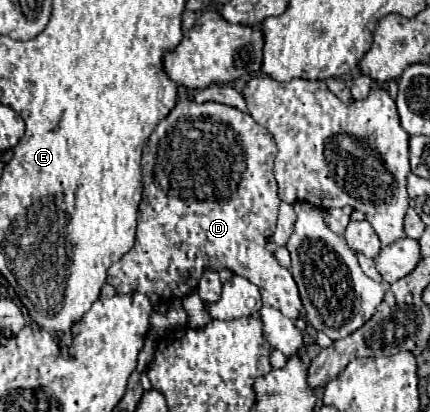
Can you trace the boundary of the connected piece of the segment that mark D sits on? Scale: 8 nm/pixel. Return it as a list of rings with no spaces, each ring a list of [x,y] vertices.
[[[179,99],[143,147],[143,201],[137,217],[137,239],[133,249],[109,267],[107,283],[111,283],[117,293],[141,291],[159,305],[193,293],[205,269],[219,271],[225,267],[257,285],[263,305],[279,309],[289,319],[297,319],[301,299],[293,275],[265,249],[267,239],[275,231],[277,207],[281,203],[273,177],[275,153],[277,147],[271,133],[257,125],[249,113],[221,103]]]

